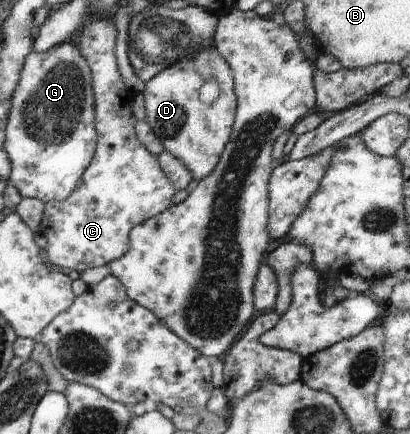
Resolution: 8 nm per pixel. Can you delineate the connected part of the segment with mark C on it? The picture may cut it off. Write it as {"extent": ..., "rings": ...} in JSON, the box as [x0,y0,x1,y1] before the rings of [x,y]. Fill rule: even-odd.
{"extent":[39,17,178,274],"rings":[[[91,17],[81,31],[75,36],[74,44],[79,44],[78,51],[84,56],[90,66],[92,74],[92,89],[95,106],[94,127],[96,134],[96,149],[93,160],[77,182],[75,190],[64,201],[46,202],[42,219],[39,225],[40,233],[47,238],[44,252],[46,262],[50,264],[71,268],[79,274],[91,267],[106,265],[112,260],[121,258],[130,249],[129,233],[134,226],[152,219],[161,214],[171,205],[171,198],[178,190],[171,184],[167,175],[161,170],[158,155],[149,152],[139,142],[134,131],[136,122],[131,104],[135,92],[129,89],[117,69],[115,57],[115,41],[117,40],[117,27],[109,18]]]}

